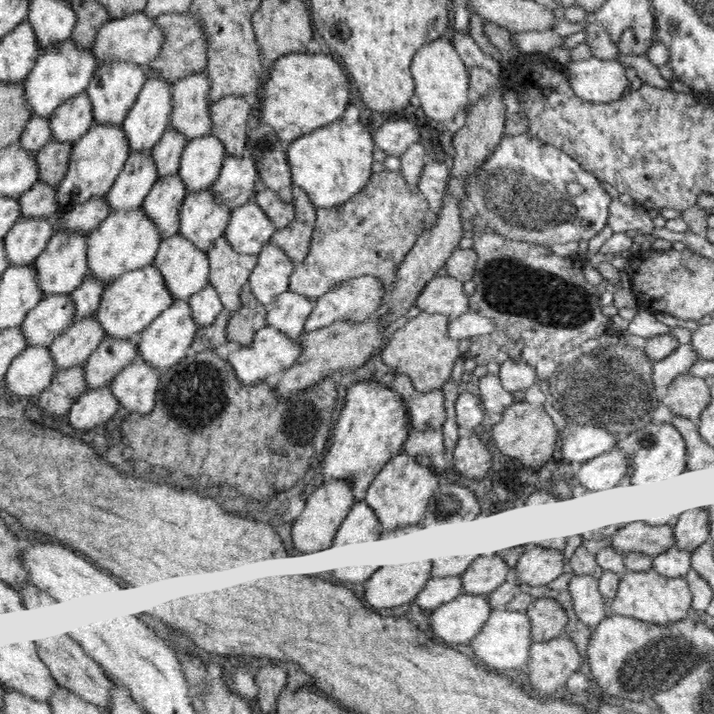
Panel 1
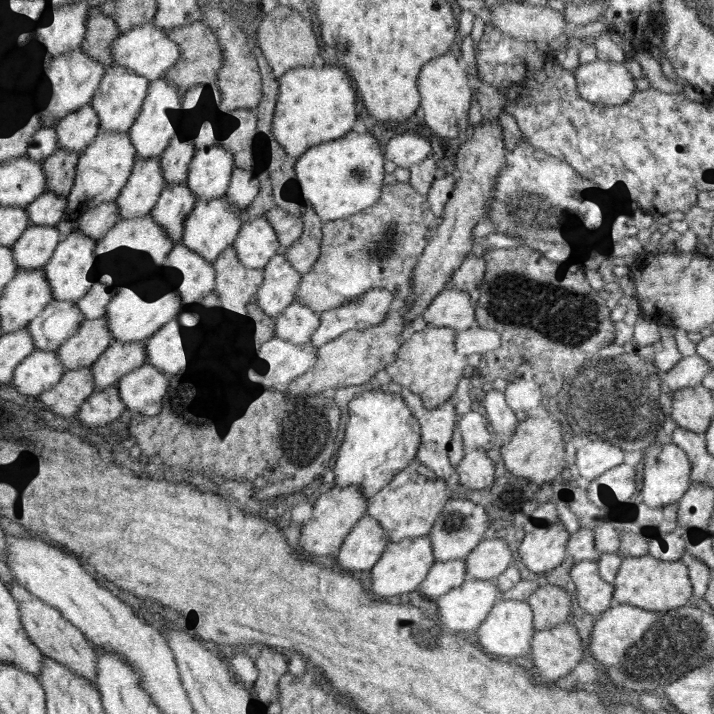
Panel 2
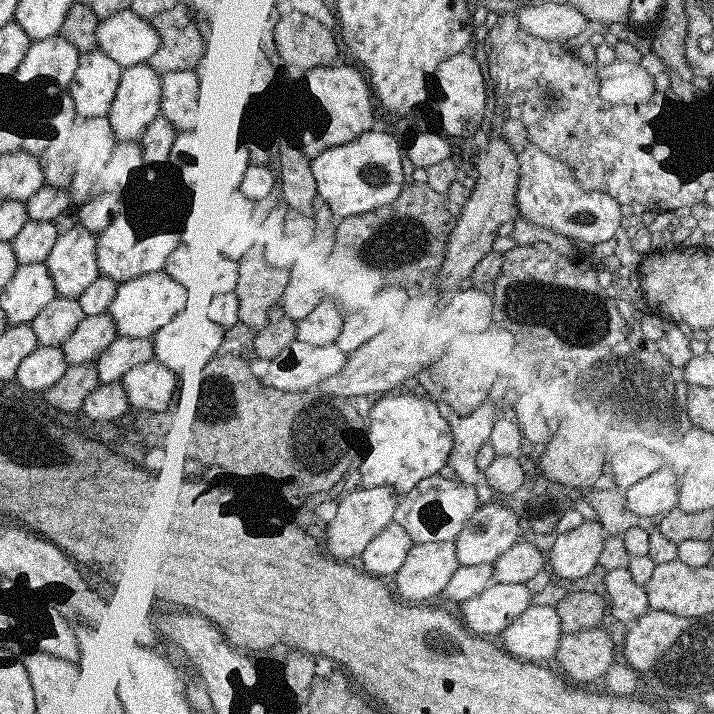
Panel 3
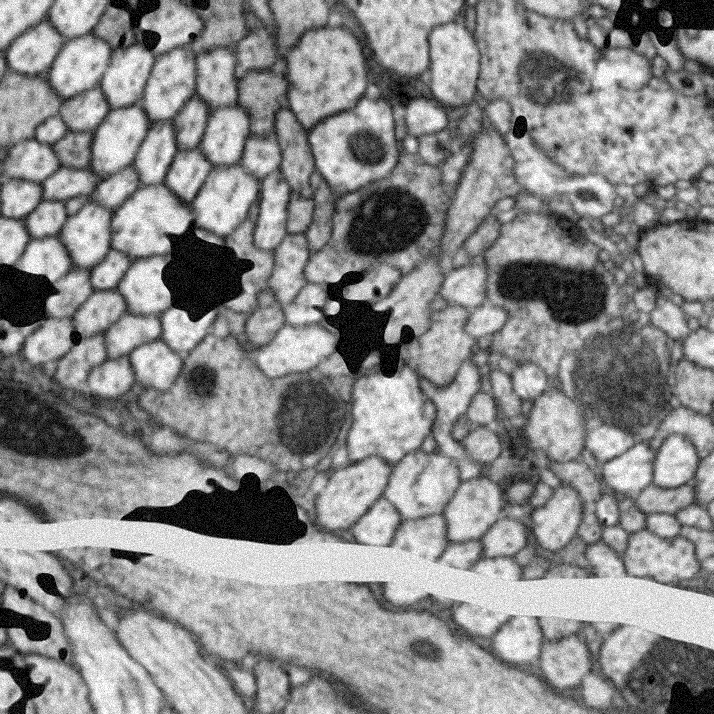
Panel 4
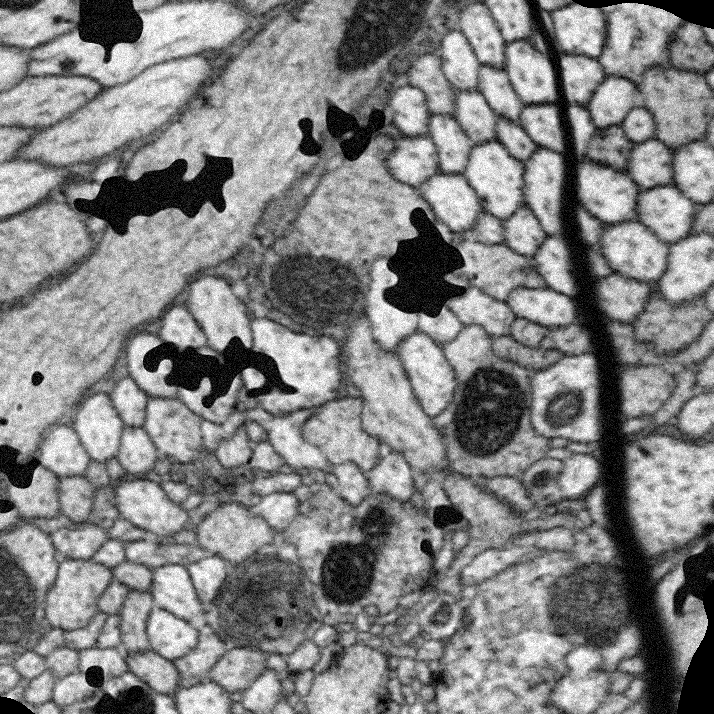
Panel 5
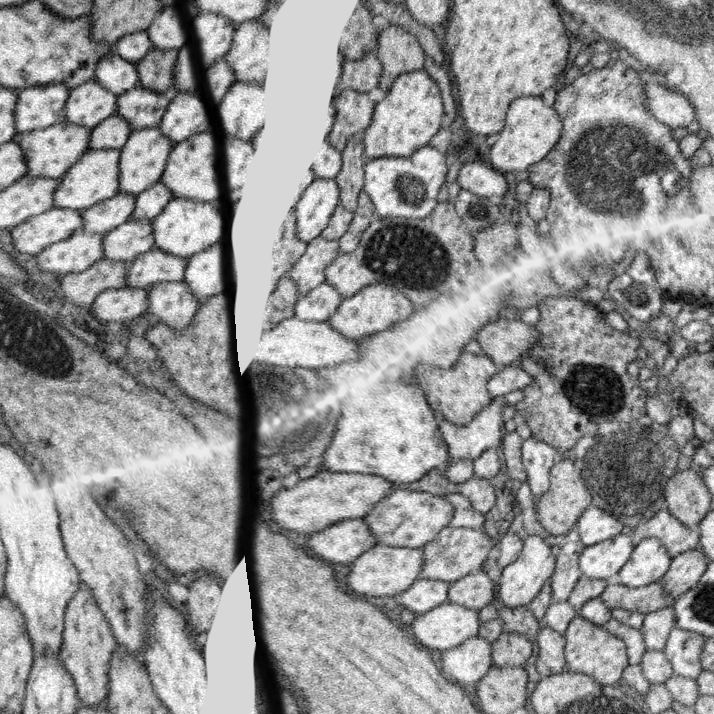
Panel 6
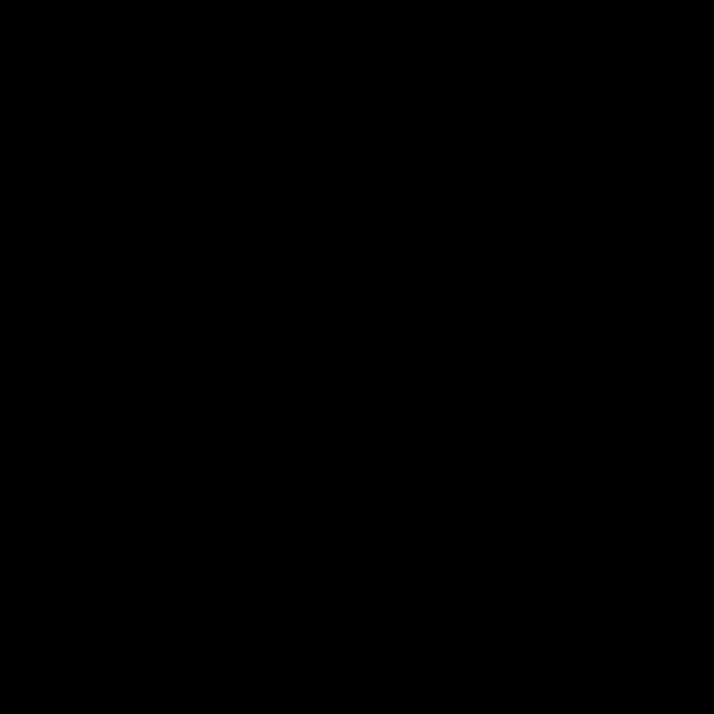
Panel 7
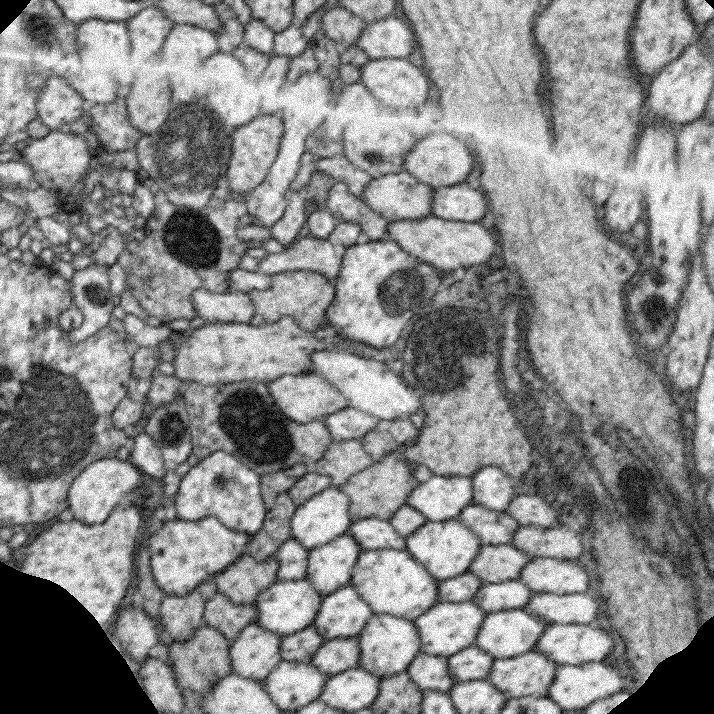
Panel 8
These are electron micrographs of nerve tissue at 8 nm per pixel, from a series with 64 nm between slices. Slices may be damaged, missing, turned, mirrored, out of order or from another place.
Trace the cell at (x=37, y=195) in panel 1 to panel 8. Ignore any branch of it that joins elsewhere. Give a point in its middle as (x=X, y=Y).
(x=430, y=672)

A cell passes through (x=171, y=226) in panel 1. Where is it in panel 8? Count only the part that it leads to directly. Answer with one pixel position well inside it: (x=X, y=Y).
(x=343, y=613)

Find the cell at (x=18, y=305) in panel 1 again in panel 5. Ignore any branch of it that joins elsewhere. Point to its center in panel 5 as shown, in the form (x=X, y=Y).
(x=535, y=80)

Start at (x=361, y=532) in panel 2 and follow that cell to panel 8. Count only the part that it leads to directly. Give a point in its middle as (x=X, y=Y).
(x=461, y=201)

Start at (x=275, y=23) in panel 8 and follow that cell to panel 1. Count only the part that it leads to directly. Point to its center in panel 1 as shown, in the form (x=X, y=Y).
(x=643, y=595)

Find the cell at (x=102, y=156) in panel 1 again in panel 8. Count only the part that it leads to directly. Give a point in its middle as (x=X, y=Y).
(x=354, y=688)

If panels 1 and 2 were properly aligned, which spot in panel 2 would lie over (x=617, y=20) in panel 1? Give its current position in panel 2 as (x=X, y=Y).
(x=618, y=23)

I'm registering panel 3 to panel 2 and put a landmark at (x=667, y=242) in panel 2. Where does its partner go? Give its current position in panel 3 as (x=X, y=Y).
(x=672, y=241)

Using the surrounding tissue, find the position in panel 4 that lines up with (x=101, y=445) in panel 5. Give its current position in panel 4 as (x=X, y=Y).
(x=514, y=570)

